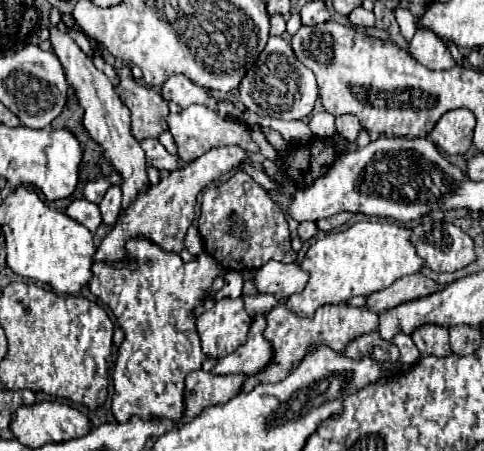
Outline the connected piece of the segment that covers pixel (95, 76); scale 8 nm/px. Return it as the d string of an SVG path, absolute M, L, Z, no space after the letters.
M50 26L50 42L52 42L54 54L60 58L62 66L64 66L68 84L74 88L74 92L80 100L80 106L84 108L84 128L88 130L92 140L96 140L104 148L104 156L112 162L112 166L124 178L122 204L126 208L134 200L134 196L148 184L146 156L144 156L138 140L134 140L134 136L130 136L130 112L126 112L126 106L118 100L118 94L116 94L114 86L110 84L110 80L100 70L96 70L94 62L80 50L80 46L70 36L70 32L60 30L60 26Z

